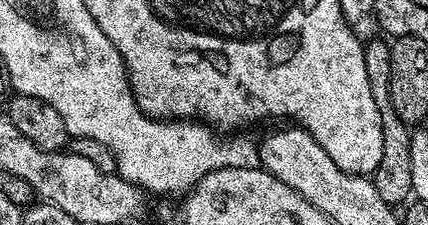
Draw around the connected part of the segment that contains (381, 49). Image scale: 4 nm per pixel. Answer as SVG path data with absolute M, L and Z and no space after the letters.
M385 38L374 39L363 46L364 69L368 69L368 81L372 85L372 98L376 101L376 109L380 113L380 133L384 137L384 153L380 153L380 165L374 170L372 182L376 193L384 197L391 205L405 204L412 195L412 131L400 117L396 117L396 109L392 109L392 93L390 92L390 70L392 69L392 53L390 43Z

